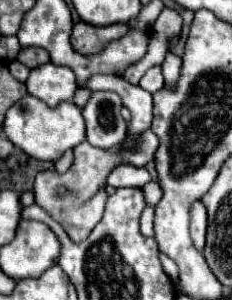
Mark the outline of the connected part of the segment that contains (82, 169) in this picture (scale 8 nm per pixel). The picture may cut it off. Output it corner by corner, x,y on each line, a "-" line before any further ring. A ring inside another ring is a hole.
145,131
141,139
137,141
137,147
133,151
119,151
119,147
113,147
111,151
101,151
87,141
75,147
75,163
67,173
57,173
57,171
41,171
35,177
35,203
43,207
53,219
57,219
61,225
65,225
65,231
73,241
85,239
89,231
101,221
107,193
105,193
105,179
109,171
115,165
121,163
131,163
135,167
145,167
149,161
153,161
155,151
159,147
159,139
153,131

